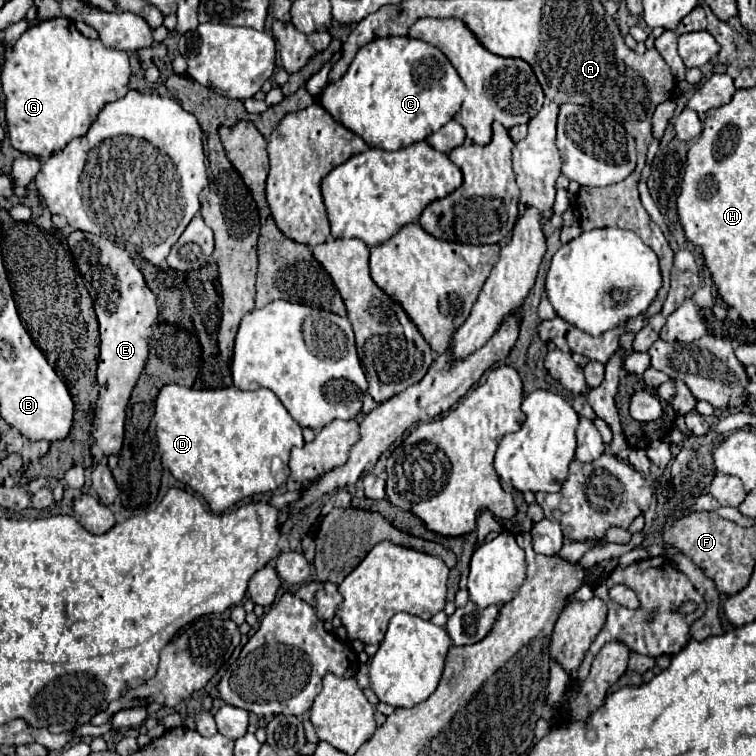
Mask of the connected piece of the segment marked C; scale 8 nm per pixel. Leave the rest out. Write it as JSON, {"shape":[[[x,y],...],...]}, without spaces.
{"shape":[[[381,37],[357,51],[345,75],[323,89],[323,93],[319,95],[319,103],[335,121],[359,135],[369,147],[397,151],[411,143],[425,141],[431,133],[449,123],[461,109],[465,97],[465,83],[461,81],[449,59],[437,47],[411,37]]]}

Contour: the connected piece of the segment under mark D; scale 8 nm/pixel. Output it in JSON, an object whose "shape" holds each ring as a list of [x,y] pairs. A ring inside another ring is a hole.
{"shape":[[[165,385],[155,401],[155,423],[157,423],[157,445],[159,445],[159,453],[161,453],[161,461],[169,467],[171,475],[185,483],[187,487],[191,487],[197,495],[201,495],[209,509],[213,513],[223,513],[225,509],[233,507],[237,501],[241,501],[243,497],[249,495],[257,495],[257,493],[265,493],[265,491],[273,491],[279,485],[283,485],[290,474],[288,467],[290,451],[293,447],[303,447],[303,435],[301,435],[301,425],[289,415],[289,411],[283,407],[283,403],[277,399],[277,395],[269,389],[255,389],[255,391],[241,391],[237,387],[224,387],[221,389],[189,389],[189,387],[181,387],[181,385]]]}

